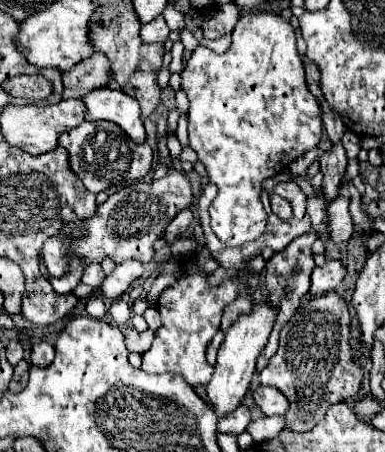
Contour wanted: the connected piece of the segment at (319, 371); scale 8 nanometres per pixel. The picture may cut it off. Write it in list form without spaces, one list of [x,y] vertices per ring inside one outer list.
[[[335,292],[303,298],[295,316],[281,328],[279,350],[259,378],[261,384],[275,386],[287,396],[289,410],[285,412],[285,428],[307,432],[323,420],[329,406],[345,402],[359,392],[363,370],[353,362],[349,328],[351,314],[347,302]]]

